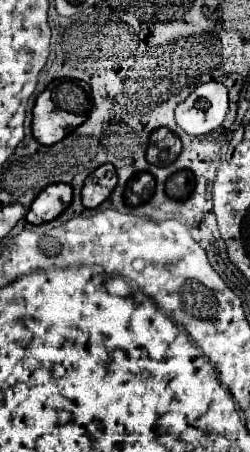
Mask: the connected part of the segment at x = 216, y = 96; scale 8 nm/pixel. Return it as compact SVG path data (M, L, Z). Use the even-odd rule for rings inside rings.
M207 82L197 86L183 102L177 104L175 122L191 136L209 134L221 126L227 108L227 88L219 82Z

